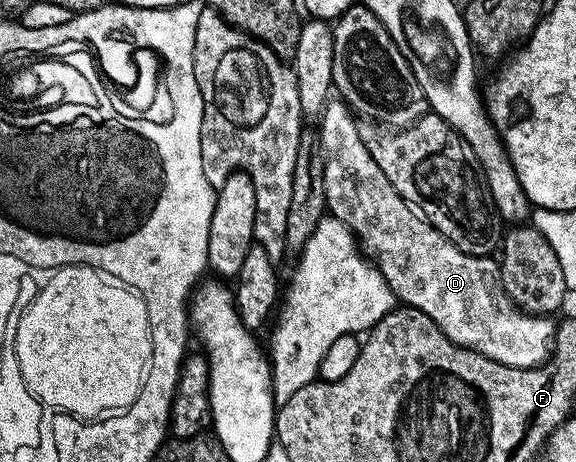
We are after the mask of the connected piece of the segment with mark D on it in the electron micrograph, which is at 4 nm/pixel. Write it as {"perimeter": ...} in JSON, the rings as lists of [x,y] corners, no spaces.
{"perimeter":[[[327,100],[319,114],[320,121],[319,149],[323,154],[323,187],[327,191],[325,204],[328,212],[353,232],[364,256],[377,266],[391,287],[394,298],[426,313],[437,324],[439,331],[443,331],[443,335],[456,345],[474,349],[487,359],[495,359],[495,363],[520,369],[533,369],[542,364],[555,348],[557,325],[554,318],[520,309],[506,295],[501,285],[498,262],[492,256],[476,257],[455,247],[455,243],[448,241],[426,217],[422,217],[403,199],[403,195],[399,195],[399,191],[395,191],[395,187],[391,187],[387,175],[379,171],[379,163],[371,159],[371,151],[363,147],[363,139],[359,139],[357,130],[358,118],[344,100]]]}

